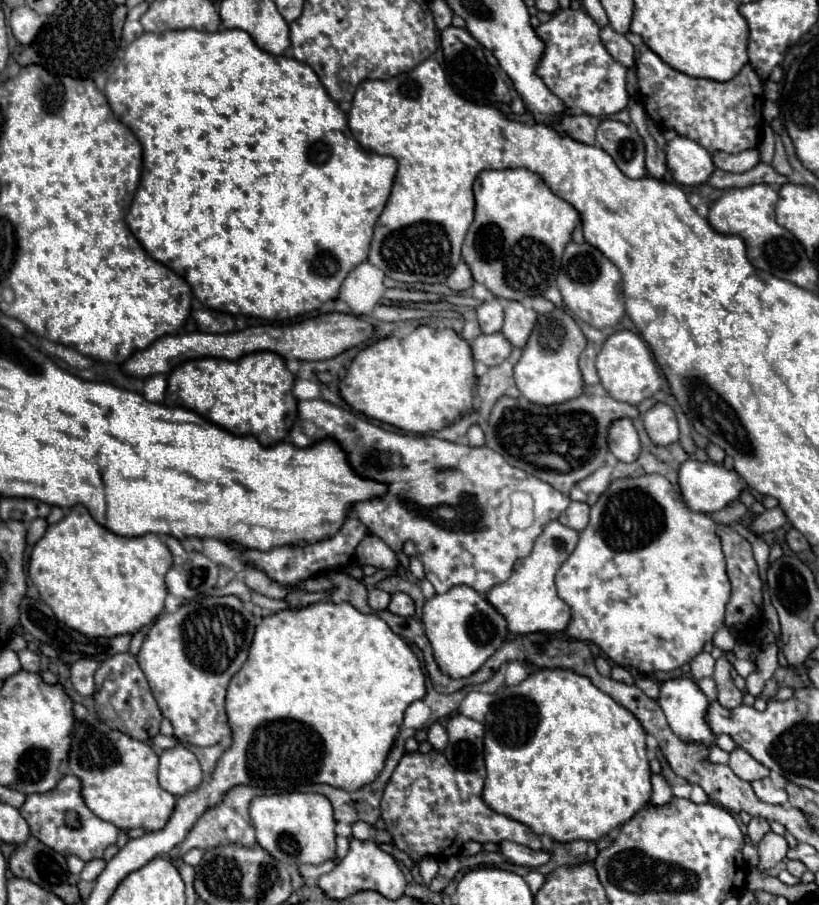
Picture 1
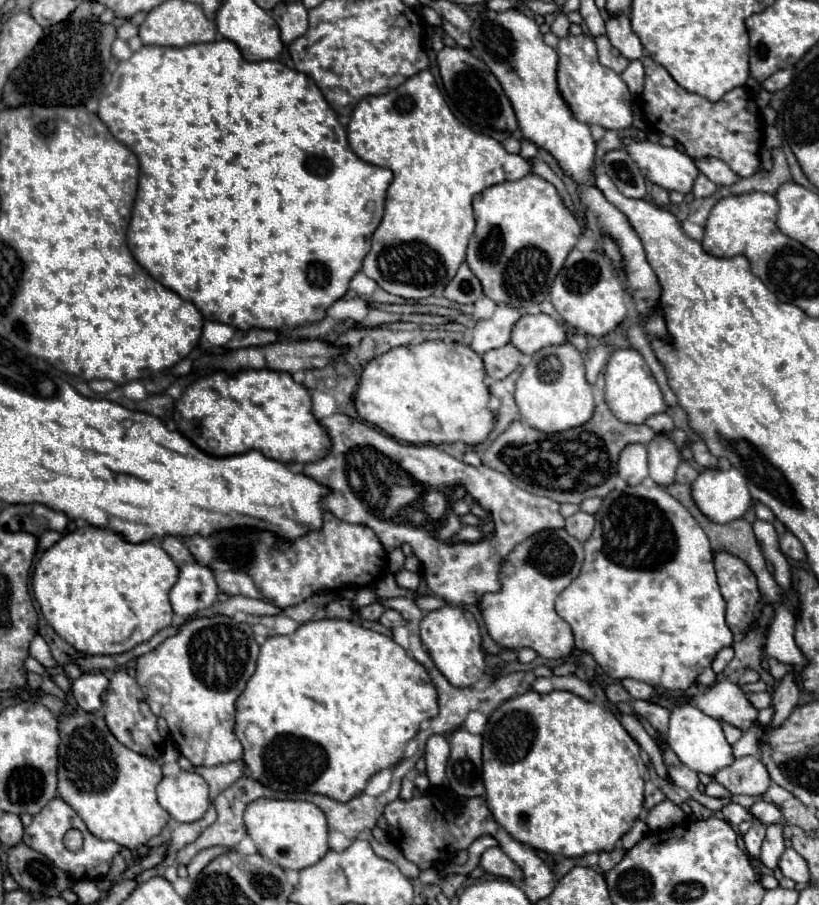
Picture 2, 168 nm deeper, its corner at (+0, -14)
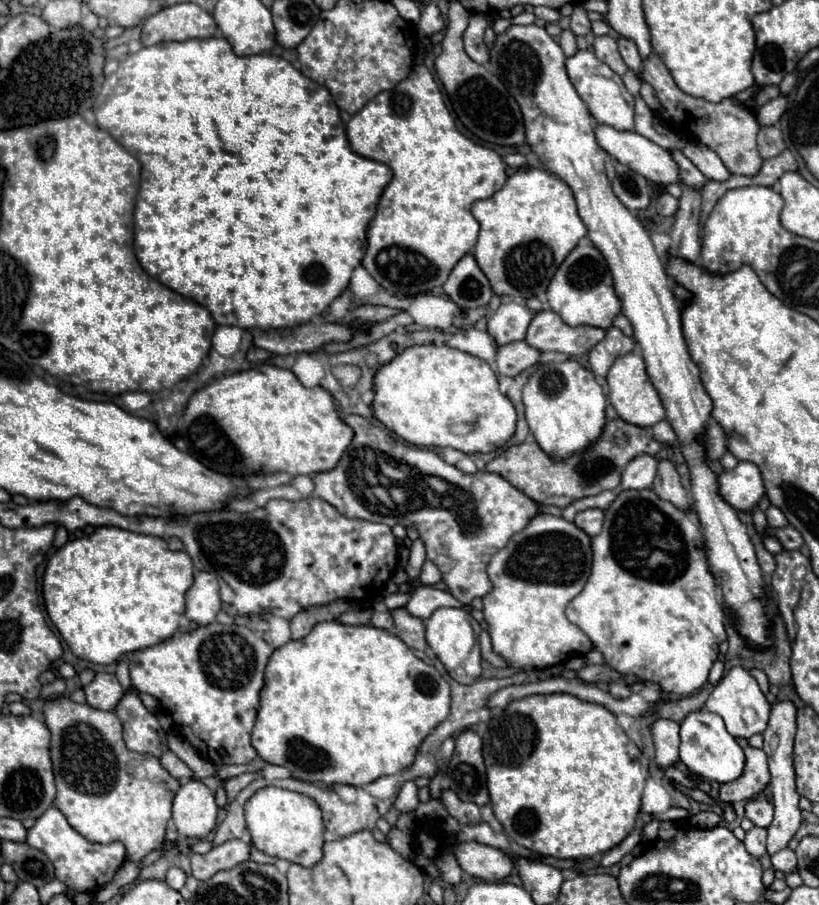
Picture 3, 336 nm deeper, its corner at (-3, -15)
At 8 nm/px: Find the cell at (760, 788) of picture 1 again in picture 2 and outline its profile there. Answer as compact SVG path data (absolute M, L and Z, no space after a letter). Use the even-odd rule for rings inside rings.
M758 799L758 801L750 807L750 813L752 813L754 819L758 819L758 821L764 823L764 825L784 821L780 809L778 809L774 803L768 803L768 801L762 801L762 799Z

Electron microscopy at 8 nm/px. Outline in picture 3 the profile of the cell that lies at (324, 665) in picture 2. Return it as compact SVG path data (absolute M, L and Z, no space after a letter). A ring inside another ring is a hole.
M337 620L321 622L321 624L313 626L311 634L307 634L303 640L291 640L291 642L283 644L281 648L277 648L267 662L265 684L263 684L259 698L261 700L259 700L257 720L255 720L255 728L251 734L251 746L257 750L259 758L265 760L267 764L287 768L295 780L309 782L309 784L325 784L325 786L335 786L335 784L365 786L381 776L401 772L403 768L413 764L417 750L419 750L423 738L429 734L429 730L435 728L437 724L441 724L449 716L449 684L443 680L443 676L433 666L419 660L411 652L411 648L405 646L405 642L401 638L397 638L395 634L391 634L387 630L375 628L375 626L347 626Z

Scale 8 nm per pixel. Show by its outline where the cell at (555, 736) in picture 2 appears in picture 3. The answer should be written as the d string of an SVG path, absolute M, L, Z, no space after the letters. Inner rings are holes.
M571 694L529 696L525 700L511 702L505 710L505 724L503 724L503 712L489 720L489 730L483 736L483 758L485 758L485 766L487 766L487 789L497 820L503 824L503 830L511 838L511 842L515 842L531 852L537 852L543 856L553 856L553 858L583 860L583 858L591 858L595 854L601 854L601 852L615 848L635 828L635 822L639 816L639 806L641 806L641 794L643 794L645 780L647 780L649 772L641 762L641 752L627 738L623 728L617 726L617 718L603 706L581 702L579 698L575 698Z

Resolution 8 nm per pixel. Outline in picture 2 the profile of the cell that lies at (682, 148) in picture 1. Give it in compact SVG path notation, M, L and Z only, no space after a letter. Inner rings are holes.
M644 135L636 139L626 137L624 149L628 151L628 155L632 155L632 161L640 167L642 175L648 181L664 187L666 191L692 191L698 167L686 153L680 153L674 147L652 143Z

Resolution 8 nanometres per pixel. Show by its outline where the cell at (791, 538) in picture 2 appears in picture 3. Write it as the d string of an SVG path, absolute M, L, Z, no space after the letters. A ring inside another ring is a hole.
M785 526L779 530L769 528L769 532L779 538L779 542L783 544L785 550L801 550L803 548L803 536L793 526Z

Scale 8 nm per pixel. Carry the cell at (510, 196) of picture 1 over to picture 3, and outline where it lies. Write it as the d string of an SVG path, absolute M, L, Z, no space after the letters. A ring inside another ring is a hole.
M539 168L509 176L499 192L491 198L477 200L471 206L471 212L481 224L473 256L497 296L525 300L543 296L559 264L587 234L587 228L577 214L571 188Z

